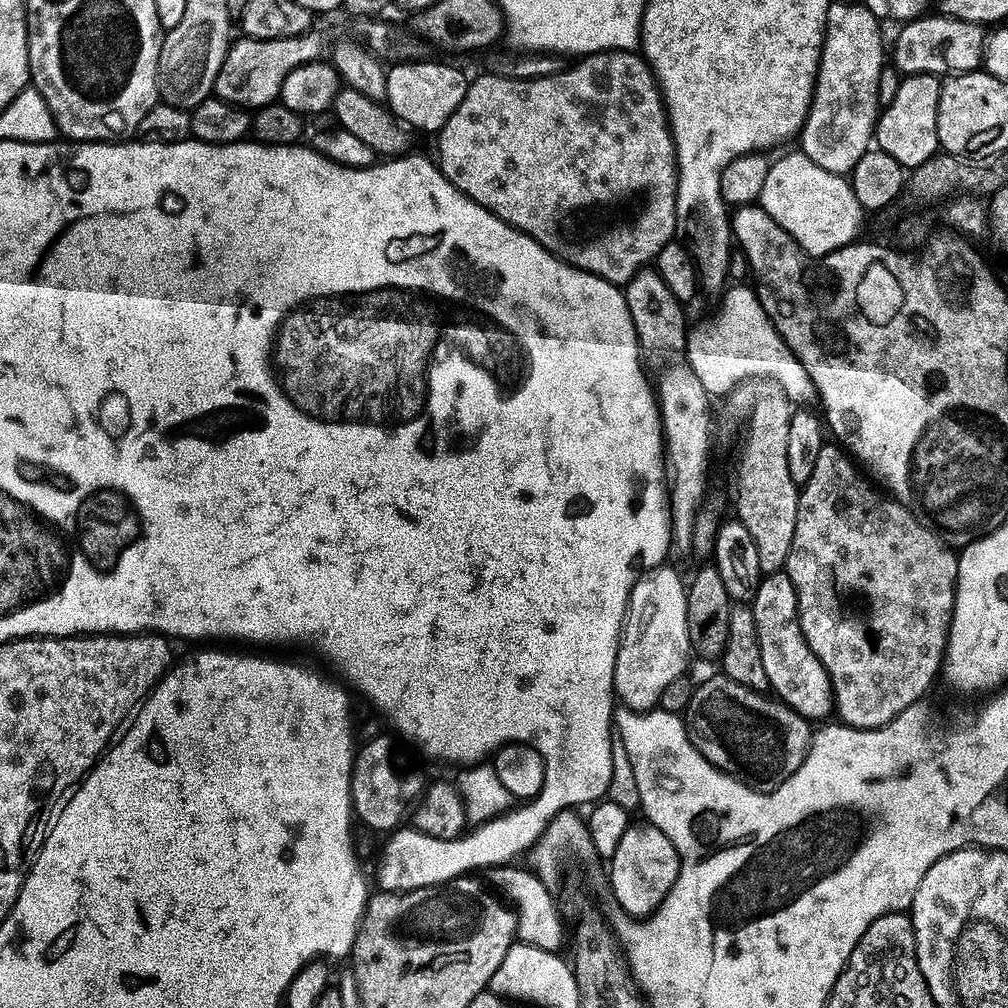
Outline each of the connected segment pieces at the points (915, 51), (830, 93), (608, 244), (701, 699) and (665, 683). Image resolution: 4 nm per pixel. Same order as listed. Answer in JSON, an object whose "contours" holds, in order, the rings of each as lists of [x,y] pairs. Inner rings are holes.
{"contours":[[[[925,14],[919,19],[909,20],[901,27],[896,36],[896,45],[891,45],[890,56],[893,65],[904,76],[939,76],[960,75],[962,73],[977,72],[983,67],[986,28],[983,24],[962,22],[949,16],[939,14]]],[[[834,2],[828,11],[828,32],[824,53],[816,76],[816,97],[798,144],[804,147],[804,160],[847,177],[873,147],[876,122],[882,111],[879,104],[879,78],[886,67],[886,44],[880,33],[881,21],[863,3]]],[[[599,52],[596,56],[583,57],[573,68],[565,67],[550,78],[537,80],[514,80],[504,76],[480,76],[471,81],[466,98],[455,110],[454,116],[438,133],[440,139],[440,173],[450,181],[462,195],[478,202],[490,214],[494,214],[511,228],[517,228],[534,238],[547,252],[563,260],[565,264],[580,272],[593,272],[598,278],[617,286],[628,283],[649,267],[659,257],[660,251],[677,239],[676,211],[678,210],[678,188],[680,167],[676,161],[676,143],[672,137],[672,126],[668,123],[668,110],[660,81],[643,55],[636,52]]],[[[718,674],[697,687],[686,713],[690,742],[714,767],[757,790],[780,788],[806,762],[814,728],[779,699]]],[[[668,567],[651,569],[636,583],[632,591],[632,600],[628,604],[628,619],[624,622],[624,632],[620,635],[620,653],[616,663],[616,694],[623,707],[636,712],[653,711],[664,697],[664,690],[670,686],[670,682],[681,679],[687,673],[684,671],[688,668],[688,659],[693,659],[694,656],[688,621],[686,580]],[[628,680],[636,680],[636,684],[640,684],[640,696],[628,696],[628,692],[636,692],[636,688],[624,688]]]]}

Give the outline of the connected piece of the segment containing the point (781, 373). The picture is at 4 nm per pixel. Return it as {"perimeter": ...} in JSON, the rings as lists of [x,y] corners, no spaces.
{"perimeter":[[[751,287],[731,288],[723,293],[724,305],[721,306],[720,313],[705,328],[693,327],[689,331],[687,367],[692,368],[694,374],[698,374],[698,382],[702,382],[702,386],[712,398],[728,397],[746,380],[773,380],[781,384],[782,390],[786,392],[793,405],[815,405],[814,402],[817,403],[818,400],[815,382],[810,378],[810,374],[806,374],[806,366],[802,366],[802,362],[790,350],[790,346],[786,346],[784,339],[777,334],[776,328],[769,321],[768,311],[760,304],[759,296]]]}

